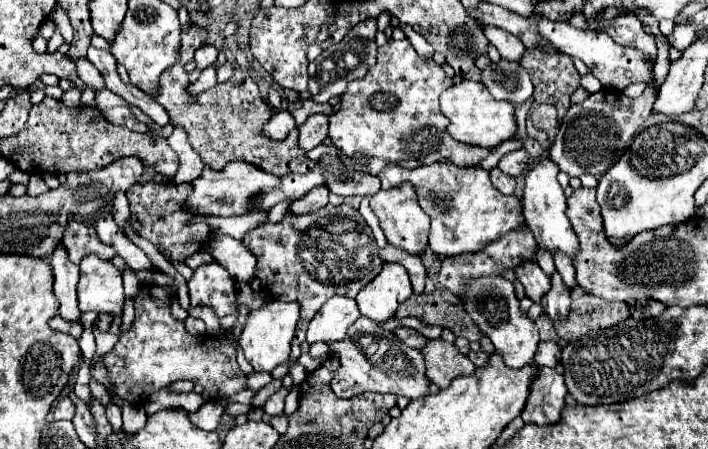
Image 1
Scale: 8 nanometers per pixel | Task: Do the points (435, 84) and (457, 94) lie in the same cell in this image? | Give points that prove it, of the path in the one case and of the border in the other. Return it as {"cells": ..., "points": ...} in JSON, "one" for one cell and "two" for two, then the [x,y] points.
{"cells":"two","points":[[453,85],[446,89],[439,98],[441,112],[449,119],[448,133],[451,133],[452,137],[455,137],[462,143],[476,146]]}

